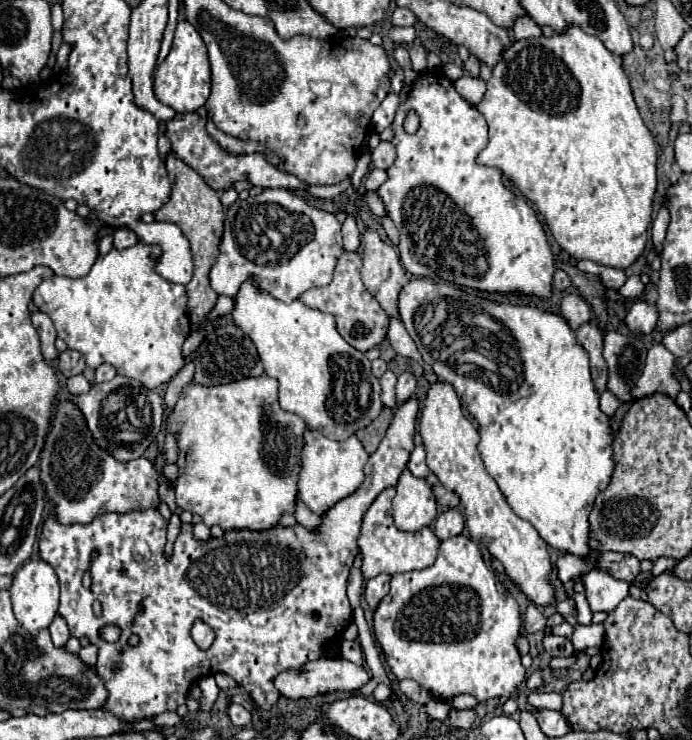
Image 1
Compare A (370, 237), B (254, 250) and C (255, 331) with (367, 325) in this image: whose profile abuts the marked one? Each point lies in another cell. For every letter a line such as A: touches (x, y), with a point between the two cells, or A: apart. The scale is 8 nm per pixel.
A: touches (368, 290)
B: touches (325, 284)
C: touches (335, 324)

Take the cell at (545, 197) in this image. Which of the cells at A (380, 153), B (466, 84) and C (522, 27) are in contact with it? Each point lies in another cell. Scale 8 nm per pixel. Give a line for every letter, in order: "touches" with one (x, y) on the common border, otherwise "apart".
A: apart
B: touches (483, 94)
C: touches (528, 38)

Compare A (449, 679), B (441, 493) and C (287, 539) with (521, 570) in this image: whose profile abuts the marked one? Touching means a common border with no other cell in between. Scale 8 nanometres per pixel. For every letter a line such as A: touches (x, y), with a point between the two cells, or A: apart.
A: touches (477, 543)
B: touches (453, 491)
C: touches (417, 417)

